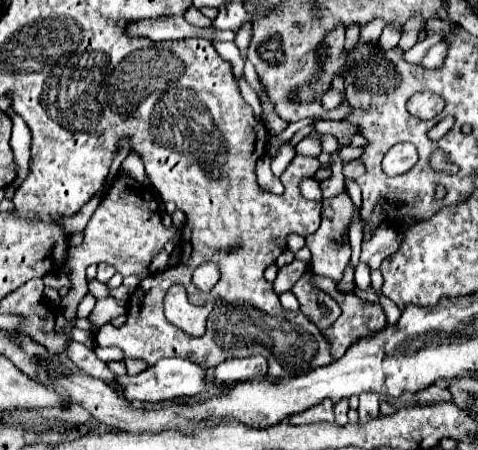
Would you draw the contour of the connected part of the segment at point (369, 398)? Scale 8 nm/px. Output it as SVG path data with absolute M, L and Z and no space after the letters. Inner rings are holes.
M376 393L360 395L360 407L358 407L360 423L366 423L368 419L374 419L378 415L378 403L380 403L380 399Z

